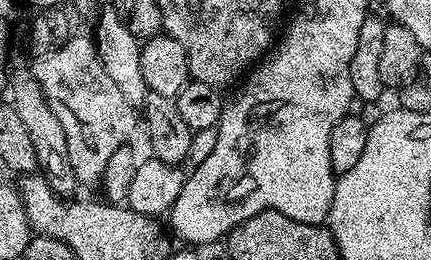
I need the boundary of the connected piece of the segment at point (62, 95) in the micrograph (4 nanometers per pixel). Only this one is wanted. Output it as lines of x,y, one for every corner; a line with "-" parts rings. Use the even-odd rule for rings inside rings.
71,36
63,48
42,54
36,61
37,67
32,67
31,73
43,88
51,112
59,119
59,124
63,124
71,168
78,183
100,183
115,148
128,143
133,129
136,126
138,129
138,111
123,97
123,92
119,92
115,80
107,76
107,68
103,68
99,60
97,44
92,37

